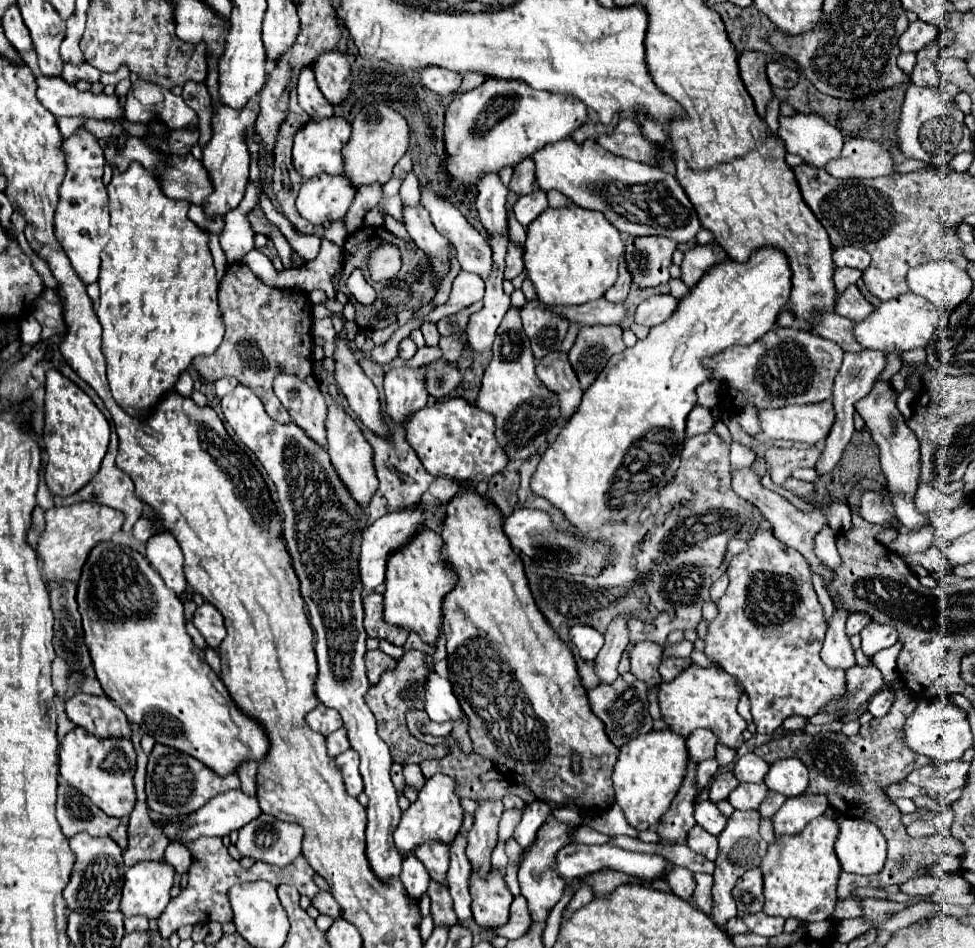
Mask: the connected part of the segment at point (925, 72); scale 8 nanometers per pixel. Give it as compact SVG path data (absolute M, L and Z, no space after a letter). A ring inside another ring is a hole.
M947 28L941 32L939 38L935 38L929 46L925 46L925 50L917 52L917 64L911 72L911 82L919 84L919 86L937 86L941 82L939 74L937 74L937 60L941 58L941 40L943 38L951 38L953 30Z

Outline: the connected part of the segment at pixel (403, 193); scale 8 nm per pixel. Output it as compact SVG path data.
M409 174L403 180L401 190L399 190L399 196L401 196L403 206L417 206L419 204L421 194L419 194L419 182L417 182L417 176L415 174Z

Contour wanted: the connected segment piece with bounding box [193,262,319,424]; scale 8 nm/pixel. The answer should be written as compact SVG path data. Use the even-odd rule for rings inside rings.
M243 262L229 264L223 282L219 284L219 306L225 322L225 338L213 356L195 358L193 366L205 380L235 376L239 384L253 390L267 414L275 422L293 422L291 414L273 394L277 374L293 374L309 386L319 386L313 376L313 304L303 290L279 290L265 286Z

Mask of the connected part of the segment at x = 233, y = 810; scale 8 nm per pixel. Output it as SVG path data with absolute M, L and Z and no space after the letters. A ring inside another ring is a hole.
M231 790L225 794L217 794L213 796L205 806L201 806L201 810L195 810L189 816L183 816L179 820L175 818L165 818L161 822L155 822L155 826L173 842L195 842L199 836L227 836L233 830L243 828L245 824L249 824L251 820L255 820L261 814L261 808L257 804L255 798L243 794L241 790Z

